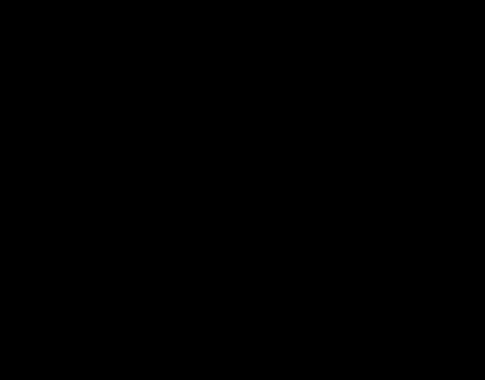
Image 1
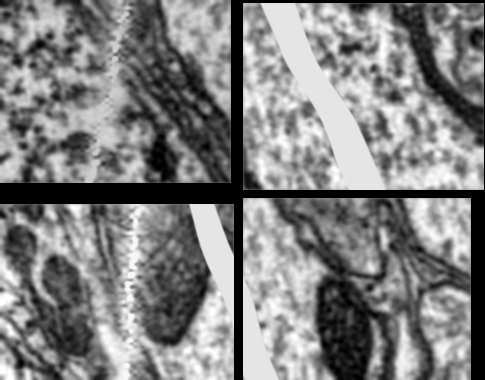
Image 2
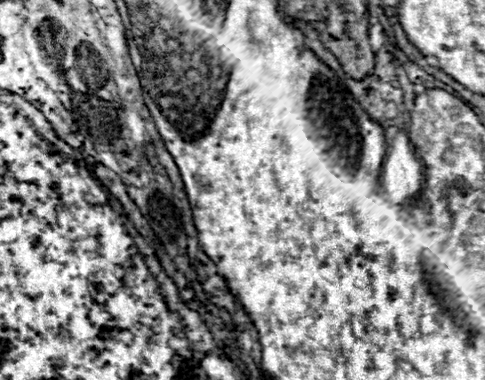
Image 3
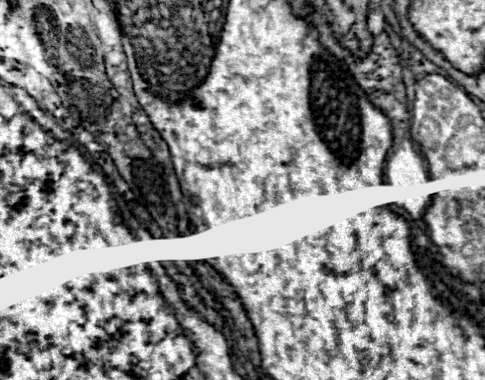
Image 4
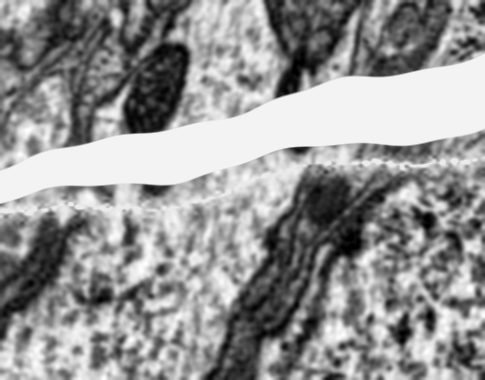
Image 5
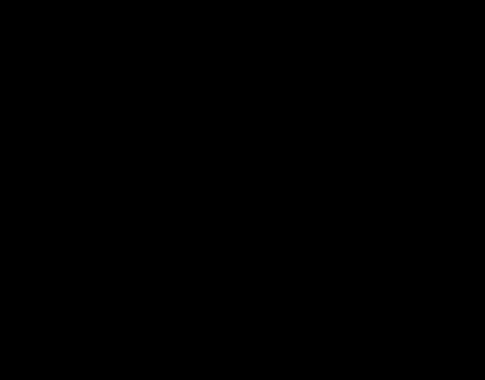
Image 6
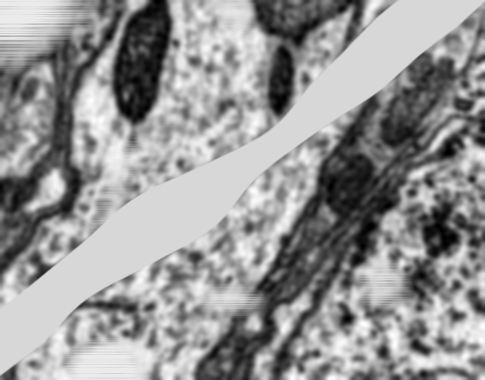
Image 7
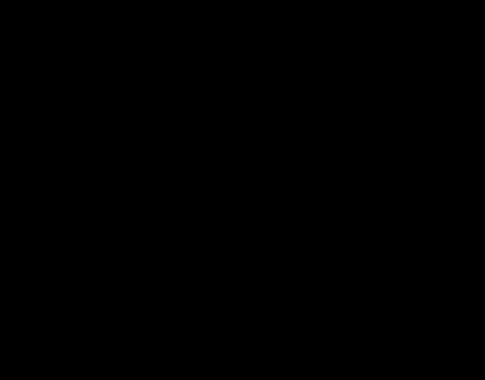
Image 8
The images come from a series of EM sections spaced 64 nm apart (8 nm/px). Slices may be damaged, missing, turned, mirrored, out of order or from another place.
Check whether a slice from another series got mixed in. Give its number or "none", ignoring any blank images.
none

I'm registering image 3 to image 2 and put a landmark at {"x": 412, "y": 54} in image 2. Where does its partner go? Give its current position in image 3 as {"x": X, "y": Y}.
{"x": 412, "y": 258}

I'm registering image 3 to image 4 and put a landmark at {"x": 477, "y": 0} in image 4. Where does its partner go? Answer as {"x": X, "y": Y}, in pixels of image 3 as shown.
{"x": 476, "y": 10}

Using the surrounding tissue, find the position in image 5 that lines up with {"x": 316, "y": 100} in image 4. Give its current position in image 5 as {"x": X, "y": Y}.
{"x": 171, "y": 95}

